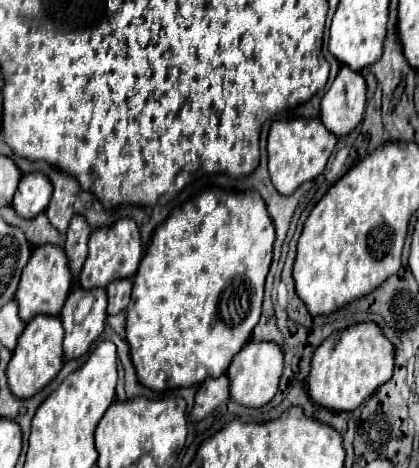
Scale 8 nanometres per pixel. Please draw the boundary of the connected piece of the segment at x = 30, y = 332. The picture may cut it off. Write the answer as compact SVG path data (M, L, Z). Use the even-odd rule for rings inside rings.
M38 315L34 317L22 337L18 339L16 349L12 351L12 359L8 365L8 387L18 399L28 399L42 391L62 369L64 365L64 353L62 353L62 321L54 315Z

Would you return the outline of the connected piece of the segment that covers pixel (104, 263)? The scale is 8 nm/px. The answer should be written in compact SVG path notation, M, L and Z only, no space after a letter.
M126 217L116 221L114 225L94 229L90 235L88 247L90 247L90 253L88 253L88 259L80 271L80 285L84 289L106 287L108 283L112 283L116 279L132 277L140 265L140 259L142 259L142 241L140 241L138 225L134 223L134 219L126 219Z

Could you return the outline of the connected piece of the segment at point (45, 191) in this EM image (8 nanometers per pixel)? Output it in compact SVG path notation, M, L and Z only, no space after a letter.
M42 173L22 175L18 191L12 199L14 211L22 219L32 219L34 215L46 211L52 197L52 183Z

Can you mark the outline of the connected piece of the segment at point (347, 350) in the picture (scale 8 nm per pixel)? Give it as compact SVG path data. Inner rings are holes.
M356 323L344 331L332 333L312 357L312 371L308 377L308 395L314 403L330 409L330 411L354 411L366 397L370 397L382 383L392 377L394 369L394 345L382 335L376 323Z

